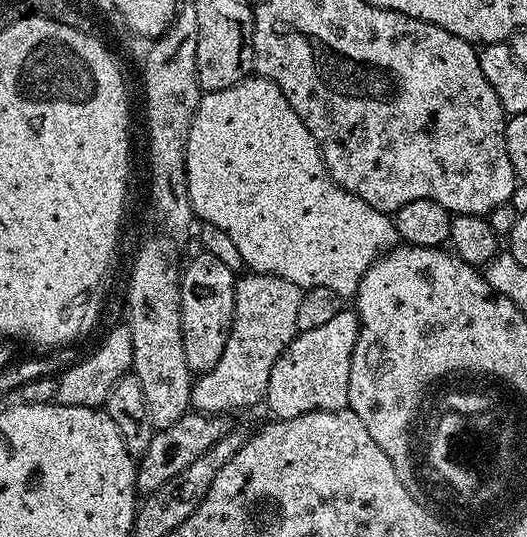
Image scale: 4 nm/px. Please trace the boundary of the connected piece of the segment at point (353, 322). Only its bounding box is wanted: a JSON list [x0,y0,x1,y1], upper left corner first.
[266,310,360,420]

